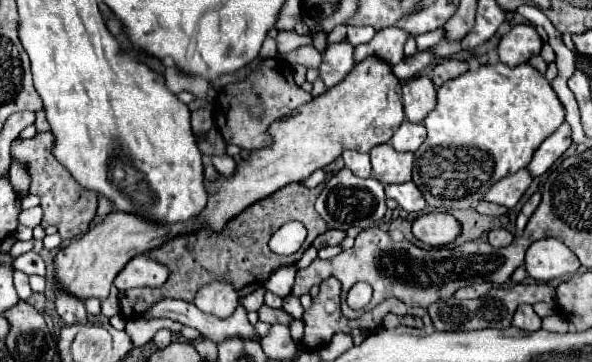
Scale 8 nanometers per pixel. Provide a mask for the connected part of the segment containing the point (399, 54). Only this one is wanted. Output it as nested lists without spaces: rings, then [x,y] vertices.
[[[397,26],[383,28],[373,36],[371,42],[355,48],[355,54],[353,54],[355,64],[363,62],[367,56],[375,56],[375,58],[387,62],[389,66],[393,66],[405,58],[403,56],[403,44],[407,38],[409,38],[409,34]]]

